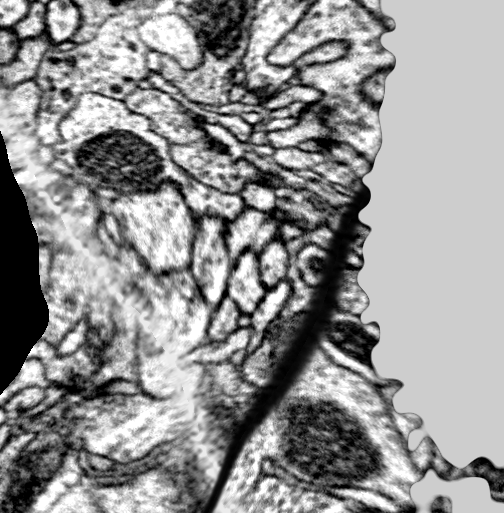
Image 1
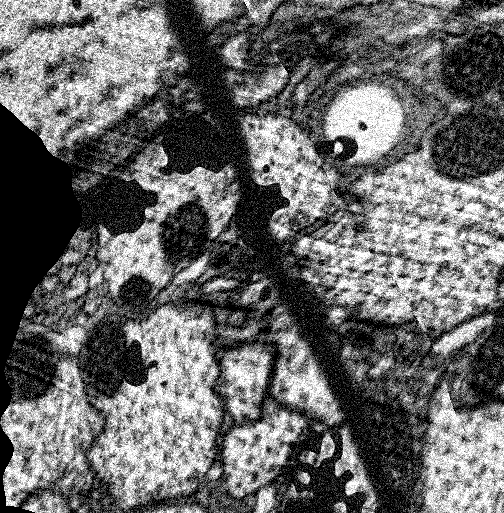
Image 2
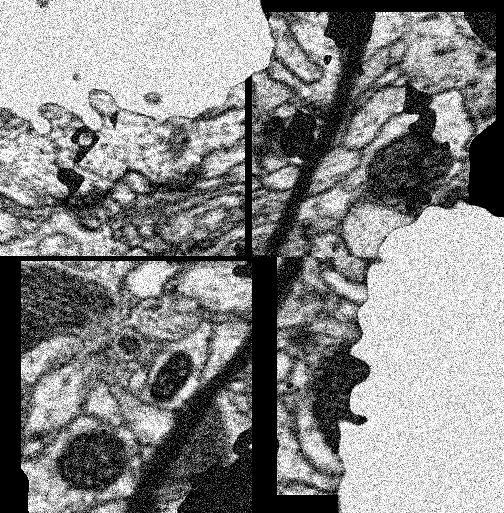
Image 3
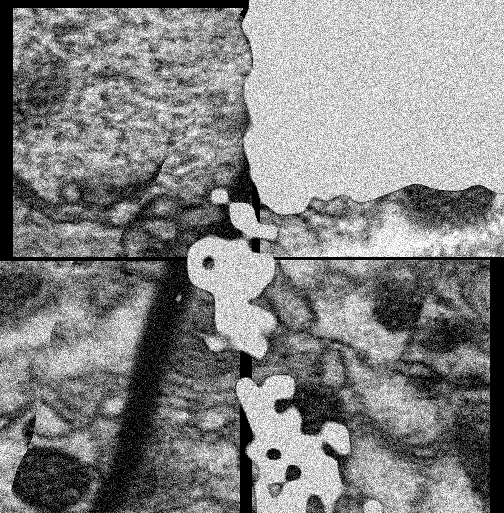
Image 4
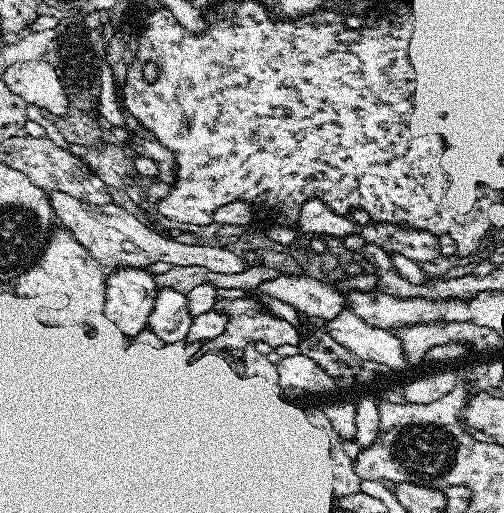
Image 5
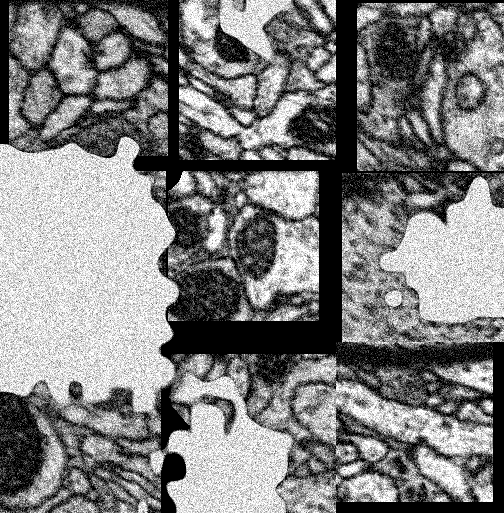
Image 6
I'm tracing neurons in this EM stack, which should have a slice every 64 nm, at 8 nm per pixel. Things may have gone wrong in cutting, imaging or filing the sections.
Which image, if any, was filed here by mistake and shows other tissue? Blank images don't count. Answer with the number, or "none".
2

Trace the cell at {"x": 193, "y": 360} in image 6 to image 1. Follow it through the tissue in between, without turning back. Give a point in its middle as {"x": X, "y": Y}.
{"x": 8, "y": 11}

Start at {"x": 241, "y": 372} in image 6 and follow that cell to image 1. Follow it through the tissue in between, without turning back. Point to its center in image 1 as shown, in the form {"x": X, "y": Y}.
{"x": 63, "y": 18}

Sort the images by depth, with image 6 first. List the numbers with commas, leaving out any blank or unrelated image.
6, 5, 4, 1, 3

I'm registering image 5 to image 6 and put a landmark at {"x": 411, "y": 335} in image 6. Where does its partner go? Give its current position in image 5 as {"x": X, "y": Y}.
{"x": 299, "y": 131}

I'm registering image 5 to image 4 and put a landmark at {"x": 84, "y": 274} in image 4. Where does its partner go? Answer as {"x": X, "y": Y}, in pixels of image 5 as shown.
{"x": 400, "y": 296}

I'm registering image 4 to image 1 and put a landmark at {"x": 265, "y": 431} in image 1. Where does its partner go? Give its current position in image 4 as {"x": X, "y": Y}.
{"x": 190, "y": 451}

